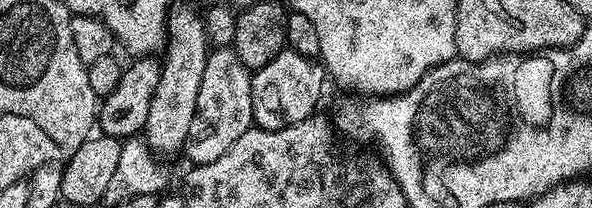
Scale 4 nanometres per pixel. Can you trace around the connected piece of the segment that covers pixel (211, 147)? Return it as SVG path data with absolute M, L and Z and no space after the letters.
M230 46L212 50L207 57L205 77L201 77L201 89L197 93L197 109L193 113L193 122L189 125L189 137L185 141L182 154L187 155L188 164L217 161L241 133L253 126L253 89L252 72L237 57Z

